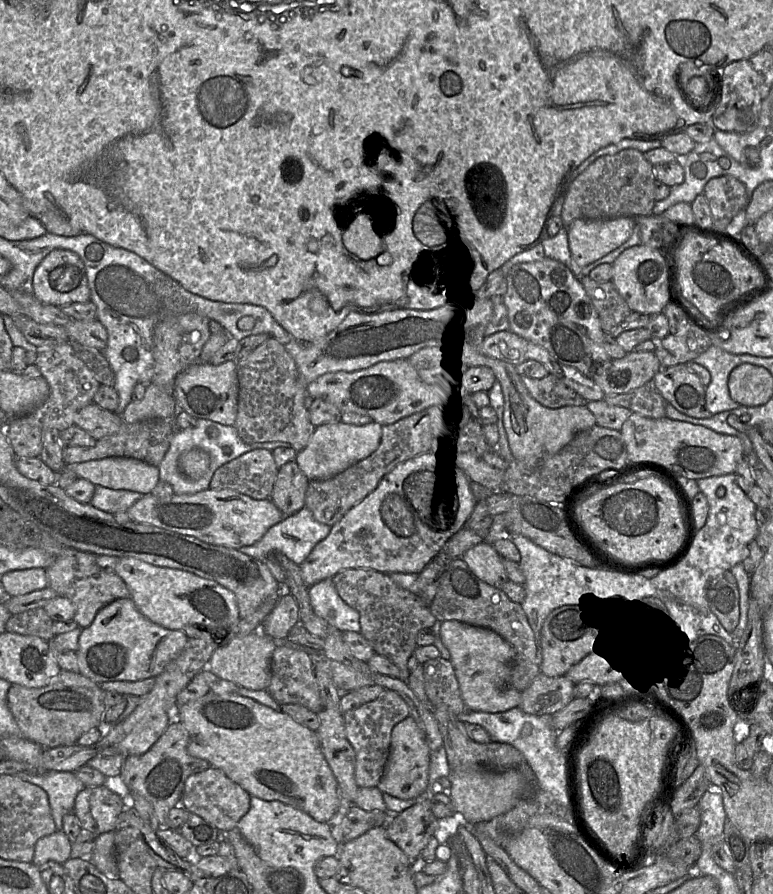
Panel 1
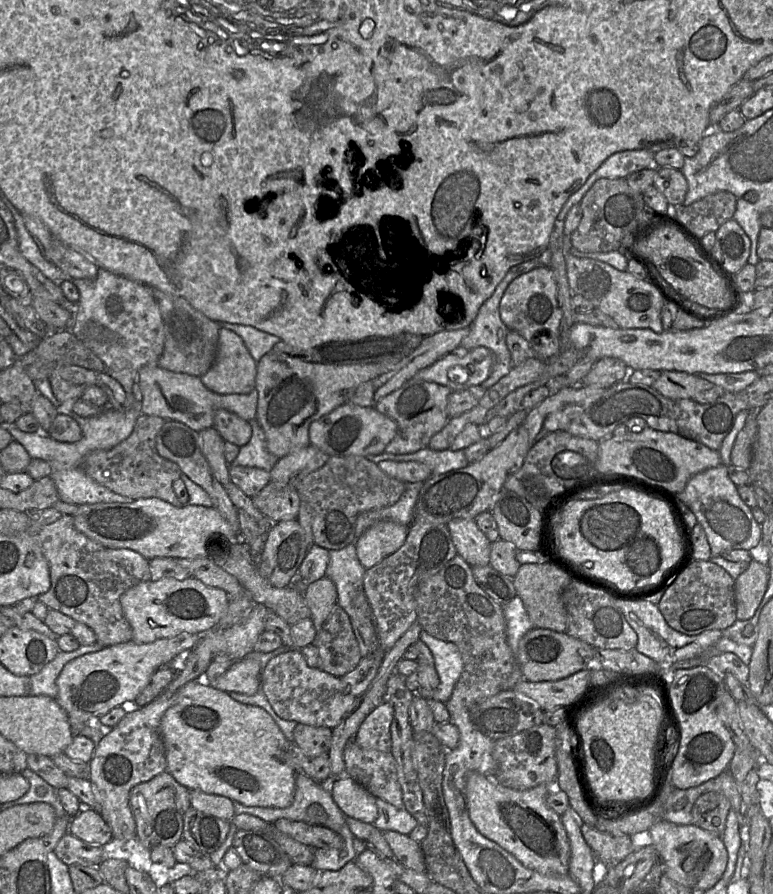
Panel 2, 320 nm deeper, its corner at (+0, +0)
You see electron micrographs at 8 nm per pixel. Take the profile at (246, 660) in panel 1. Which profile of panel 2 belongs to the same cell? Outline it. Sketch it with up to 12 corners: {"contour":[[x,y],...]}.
{"contour":[[285,651],[252,652],[234,661],[209,685],[254,695],[268,660]]}

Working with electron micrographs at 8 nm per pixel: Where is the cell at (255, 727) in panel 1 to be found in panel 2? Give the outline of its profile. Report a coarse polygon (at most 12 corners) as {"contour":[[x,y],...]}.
{"contour":[[195,680],[161,732],[188,790],[293,803],[289,741],[263,708]]}

